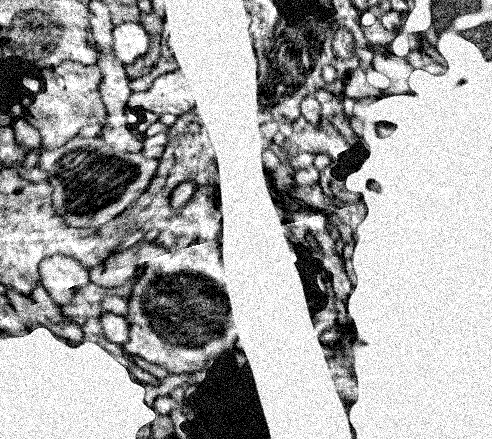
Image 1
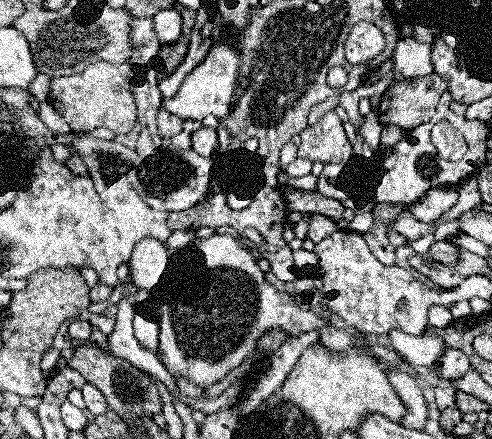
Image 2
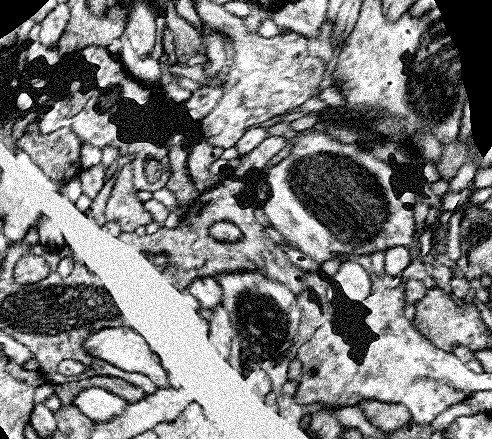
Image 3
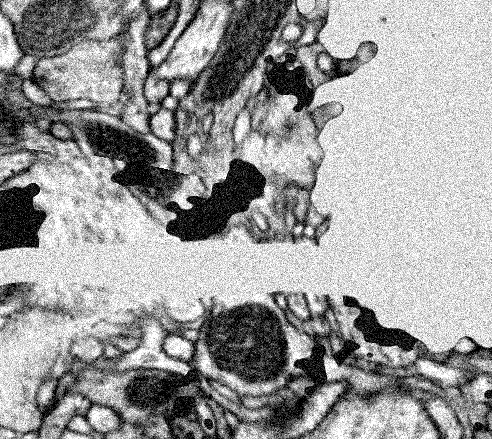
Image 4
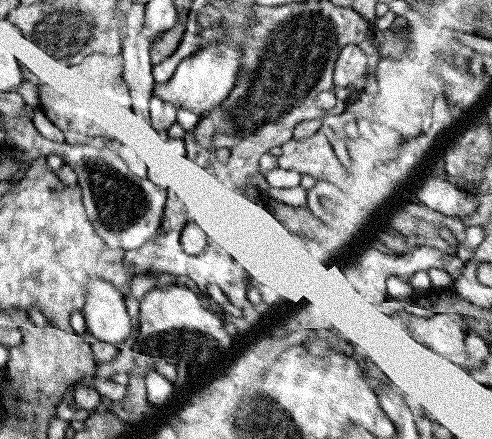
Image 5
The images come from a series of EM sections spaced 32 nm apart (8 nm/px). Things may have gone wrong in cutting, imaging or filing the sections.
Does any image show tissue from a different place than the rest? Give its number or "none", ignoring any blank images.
none

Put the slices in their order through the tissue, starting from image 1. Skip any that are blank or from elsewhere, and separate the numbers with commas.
1, 3, 5, 2, 4

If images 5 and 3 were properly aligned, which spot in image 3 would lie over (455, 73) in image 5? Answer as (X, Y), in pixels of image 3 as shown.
(14, 129)

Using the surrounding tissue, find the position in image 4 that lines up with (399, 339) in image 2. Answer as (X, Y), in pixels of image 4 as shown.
(428, 367)

